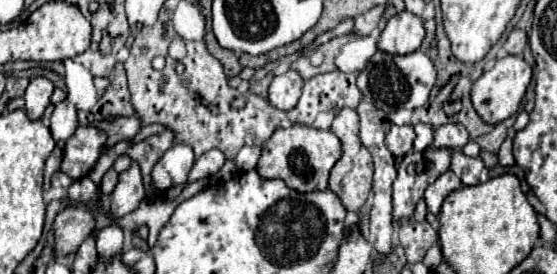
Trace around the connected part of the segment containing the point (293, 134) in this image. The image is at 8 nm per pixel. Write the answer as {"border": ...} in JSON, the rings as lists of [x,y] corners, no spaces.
{"border":[[[292,124],[290,128],[278,128],[266,140],[256,170],[262,178],[280,178],[286,182],[286,186],[298,192],[326,190],[328,174],[332,166],[336,164],[336,160],[340,158],[340,154],[342,154],[340,140],[330,130],[318,130],[304,124]]]}

